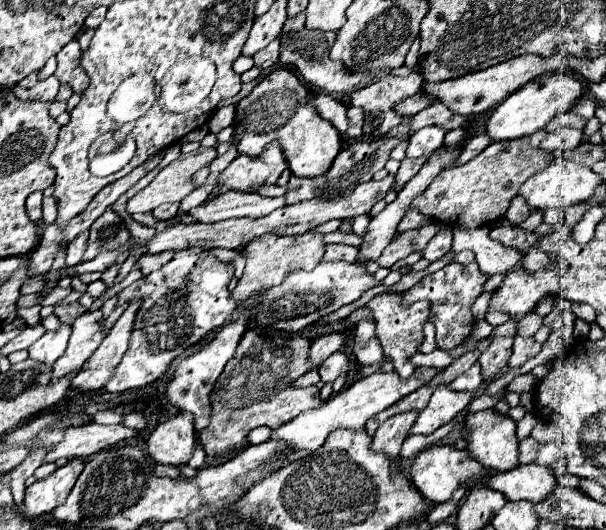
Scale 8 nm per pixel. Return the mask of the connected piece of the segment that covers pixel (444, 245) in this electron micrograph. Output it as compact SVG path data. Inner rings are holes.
M440 231L436 233L436 237L430 239L430 243L426 245L426 249L422 251L424 253L424 259L428 259L430 263L444 257L452 247L452 231Z

